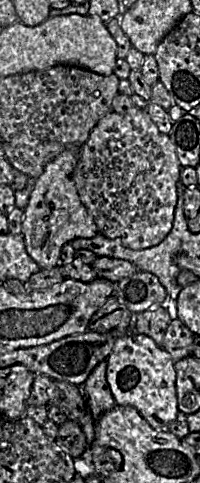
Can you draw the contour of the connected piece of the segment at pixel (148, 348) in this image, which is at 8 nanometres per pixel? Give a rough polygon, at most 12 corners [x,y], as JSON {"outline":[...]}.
{"outline":[[149,336],[116,340],[106,377],[117,406],[154,429],[179,412],[175,361]]}

